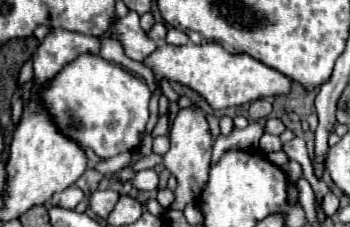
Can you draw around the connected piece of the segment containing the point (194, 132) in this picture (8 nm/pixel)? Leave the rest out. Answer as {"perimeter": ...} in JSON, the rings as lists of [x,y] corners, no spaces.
{"perimeter":[[[193,108],[179,110],[171,126],[171,148],[163,156],[163,166],[177,178],[175,200],[169,206],[169,210],[183,210],[189,202],[195,202],[199,198],[203,186],[207,184],[211,168],[211,150],[213,150],[213,138],[209,134],[209,124],[205,116]]]}

